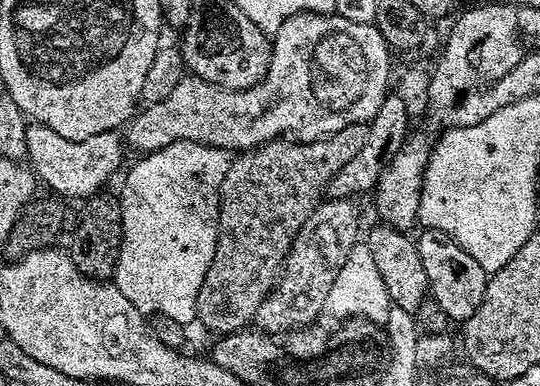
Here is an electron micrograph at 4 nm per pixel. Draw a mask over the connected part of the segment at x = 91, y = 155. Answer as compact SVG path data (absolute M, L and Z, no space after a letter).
M31 121L26 128L26 158L29 169L41 185L43 182L50 189L47 191L66 200L85 200L91 194L99 193L105 187L102 185L117 172L118 165L122 162L120 135L118 130L109 130L96 136L88 136L88 140L68 140L68 136L52 132L52 128L48 128L43 122Z

